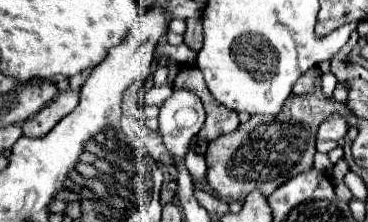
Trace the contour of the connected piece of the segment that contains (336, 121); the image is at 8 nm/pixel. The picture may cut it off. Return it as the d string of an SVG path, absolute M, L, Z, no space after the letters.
M332 115L330 119L326 119L320 129L318 129L318 139L330 139L330 141L340 141L344 139L348 131L346 121L340 115Z

